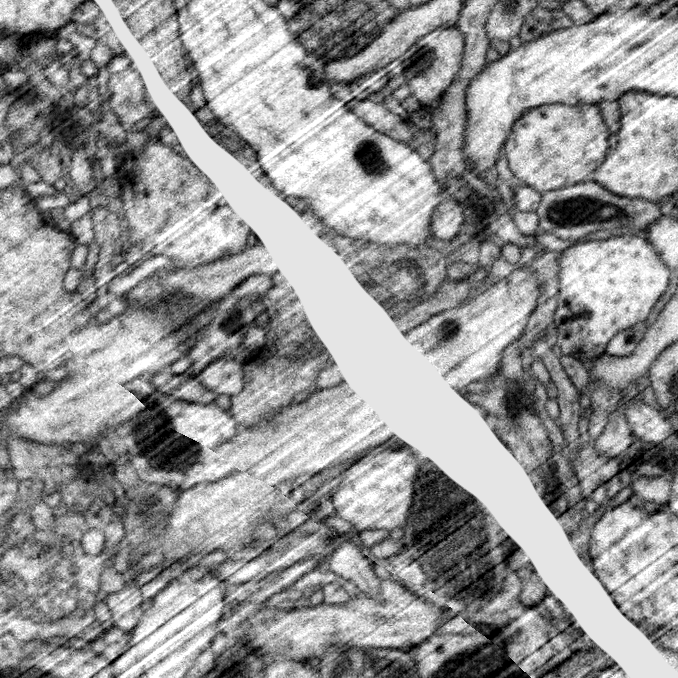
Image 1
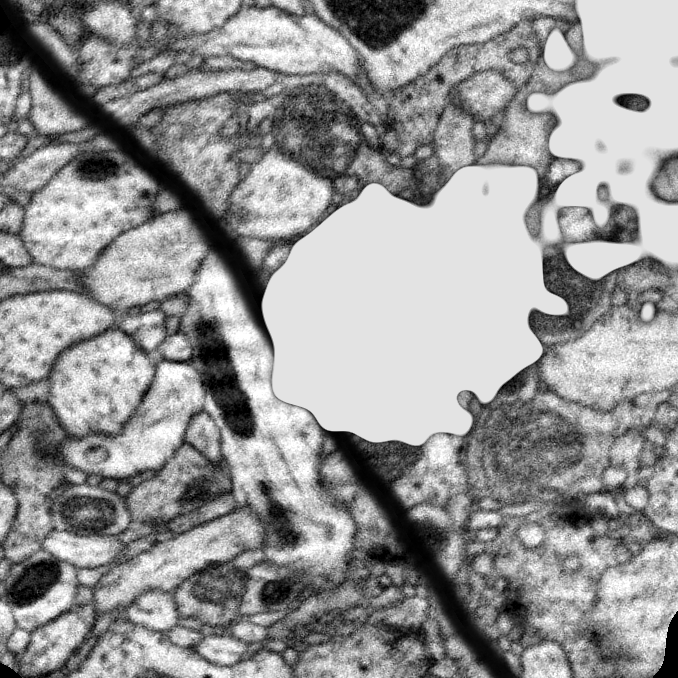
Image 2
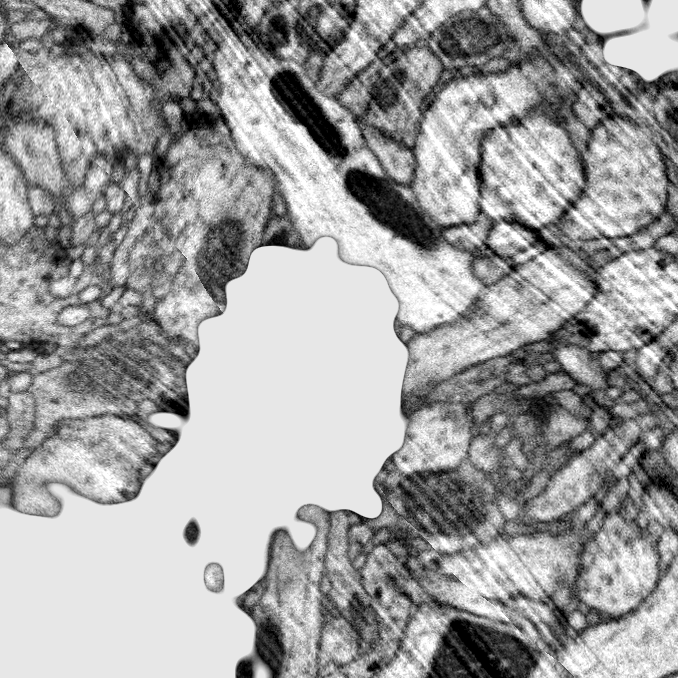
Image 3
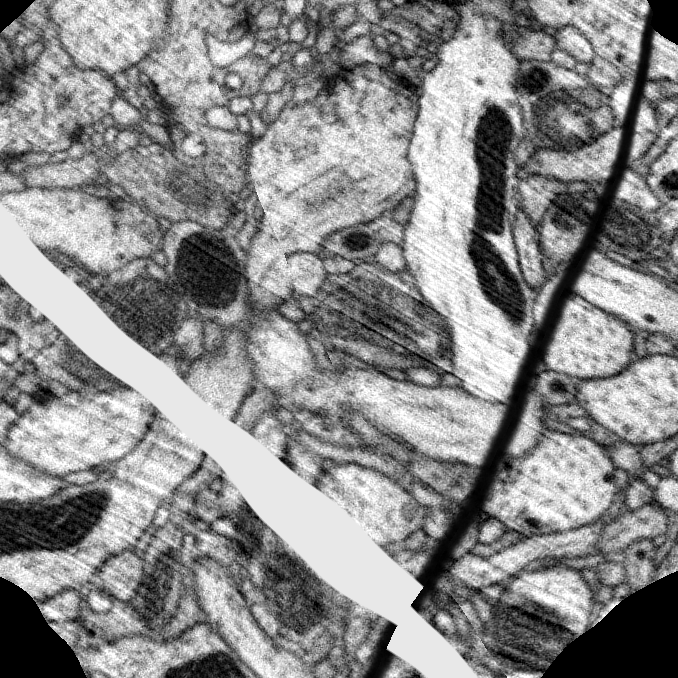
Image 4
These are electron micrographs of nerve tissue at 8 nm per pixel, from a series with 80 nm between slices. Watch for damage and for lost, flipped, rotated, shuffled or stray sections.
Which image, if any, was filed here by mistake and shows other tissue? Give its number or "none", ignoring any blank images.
none

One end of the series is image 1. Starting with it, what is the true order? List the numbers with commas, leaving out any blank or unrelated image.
1, 4, 3, 2

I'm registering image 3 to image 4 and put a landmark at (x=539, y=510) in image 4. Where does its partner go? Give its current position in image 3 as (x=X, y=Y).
(x=636, y=324)

